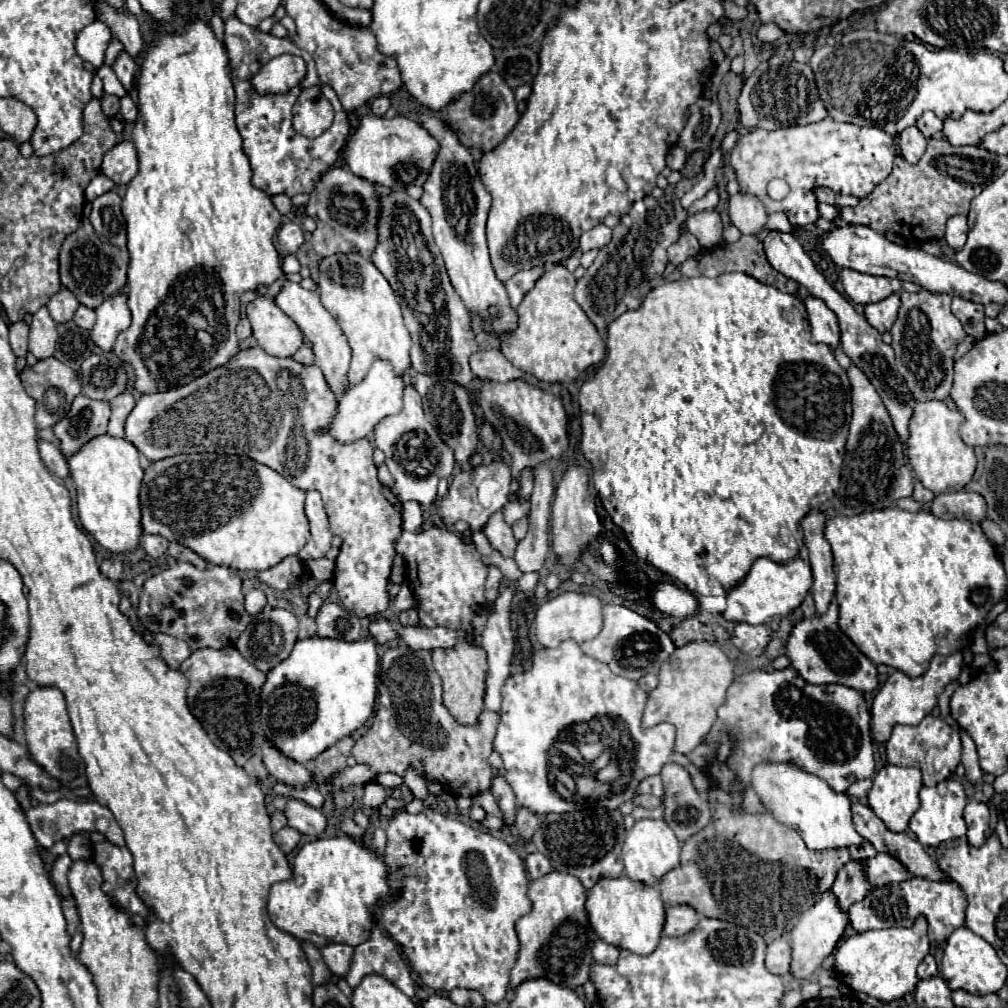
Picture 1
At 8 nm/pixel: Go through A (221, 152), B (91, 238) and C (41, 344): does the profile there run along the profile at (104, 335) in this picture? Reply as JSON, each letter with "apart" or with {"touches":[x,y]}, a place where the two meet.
{"A":{"touches":[130,320]},"B":{"touches":[107,299]},"C":"apart"}

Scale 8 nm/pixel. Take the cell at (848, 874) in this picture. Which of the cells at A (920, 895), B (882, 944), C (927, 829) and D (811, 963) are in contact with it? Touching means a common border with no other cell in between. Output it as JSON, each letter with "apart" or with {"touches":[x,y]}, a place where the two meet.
{"A":{"touches":[860,900]},"B":"apart","C":"apart","D":{"touches":[838,902]}}

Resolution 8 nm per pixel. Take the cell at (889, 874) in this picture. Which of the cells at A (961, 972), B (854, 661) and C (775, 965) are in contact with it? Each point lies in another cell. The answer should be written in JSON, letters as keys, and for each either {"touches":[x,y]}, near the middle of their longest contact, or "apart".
{"A":"apart","B":"apart","C":"apart"}

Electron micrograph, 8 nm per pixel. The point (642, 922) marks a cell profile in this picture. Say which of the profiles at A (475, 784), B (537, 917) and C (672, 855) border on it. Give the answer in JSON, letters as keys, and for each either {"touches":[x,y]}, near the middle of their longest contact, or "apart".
{"A":"apart","B":{"touches":[588,916]},"C":{"touches":[639,881]}}

